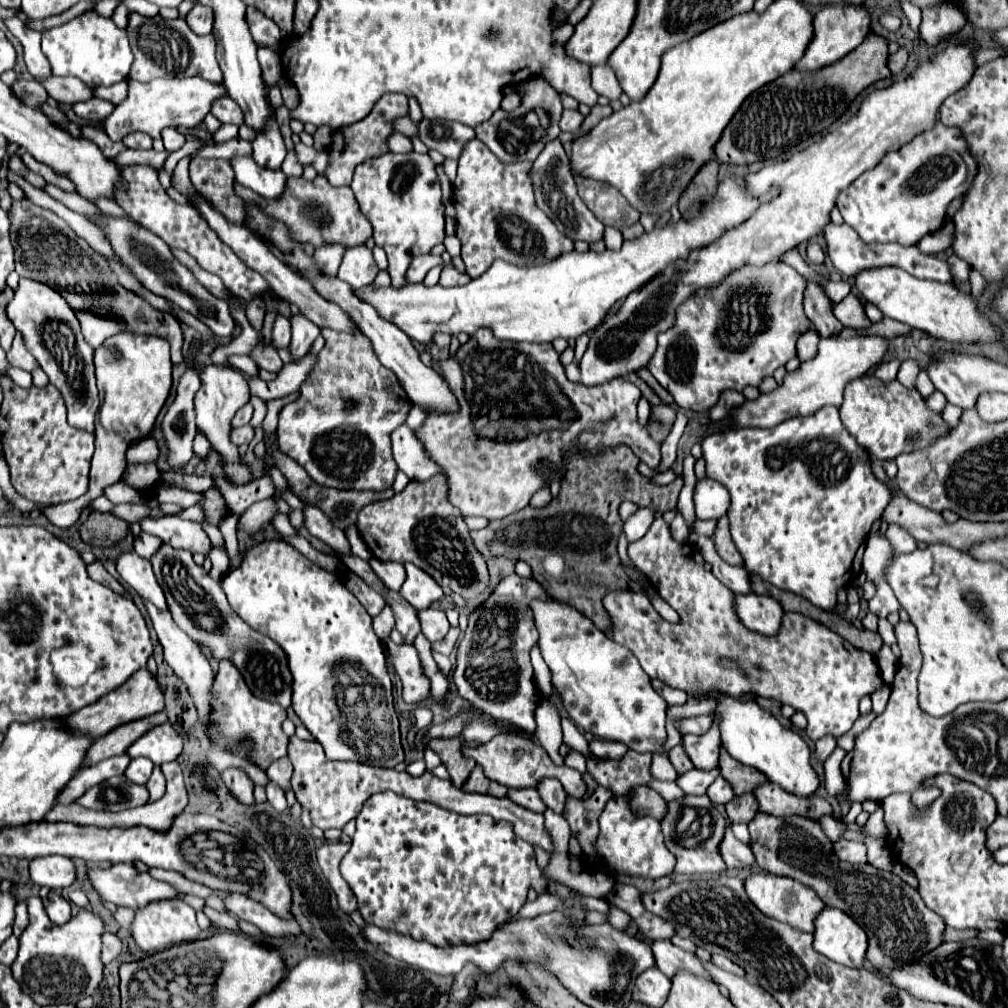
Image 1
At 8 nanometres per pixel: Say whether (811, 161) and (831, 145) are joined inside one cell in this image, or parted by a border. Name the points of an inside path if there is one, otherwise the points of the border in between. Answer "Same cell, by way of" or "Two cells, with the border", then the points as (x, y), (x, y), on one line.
Same cell, by way of (822, 156)

